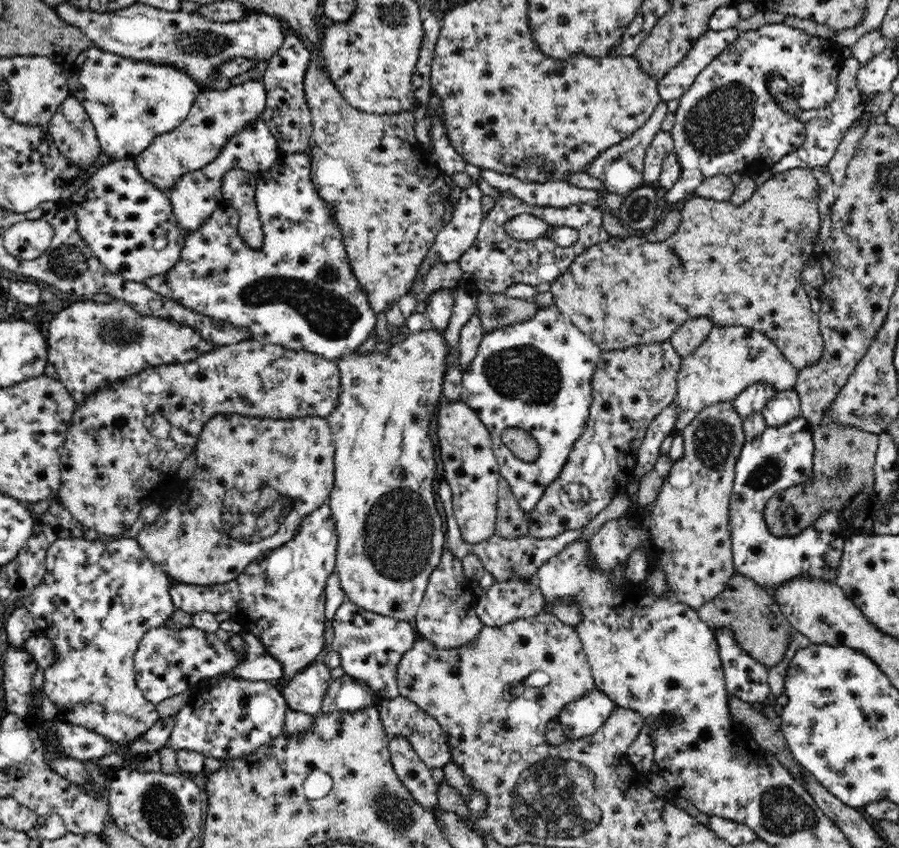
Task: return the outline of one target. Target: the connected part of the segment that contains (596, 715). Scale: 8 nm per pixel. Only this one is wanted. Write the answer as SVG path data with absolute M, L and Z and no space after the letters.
M592 690L582 699L562 707L556 719L568 739L578 740L594 734L605 723L615 706L604 693Z

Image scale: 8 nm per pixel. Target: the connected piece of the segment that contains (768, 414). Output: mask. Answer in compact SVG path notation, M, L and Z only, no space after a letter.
M796 389L777 392L761 410L761 415L766 421L766 426L772 428L782 424L788 424L790 420L801 416L801 402Z

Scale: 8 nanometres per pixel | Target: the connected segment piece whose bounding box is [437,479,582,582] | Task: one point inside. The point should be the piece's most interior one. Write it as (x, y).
(523, 556)

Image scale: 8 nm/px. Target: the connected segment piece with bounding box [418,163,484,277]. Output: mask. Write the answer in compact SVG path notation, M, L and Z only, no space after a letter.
M467 163L464 167L464 171L471 177L471 185L462 190L458 202L454 206L452 220L448 224L442 226L442 230L436 235L434 244L429 248L428 255L420 264L418 268L418 274L426 276L426 273L432 268L432 266L439 262L458 262L459 258L466 252L466 249L476 240L479 226L484 219L484 212L482 212L482 196L483 193L478 187L478 178L481 173L479 166Z

